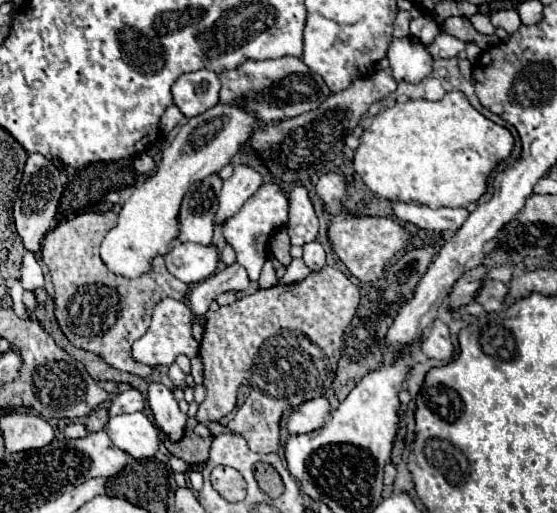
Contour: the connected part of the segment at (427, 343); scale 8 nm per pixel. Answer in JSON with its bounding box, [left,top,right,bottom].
[420,320,454,360]

